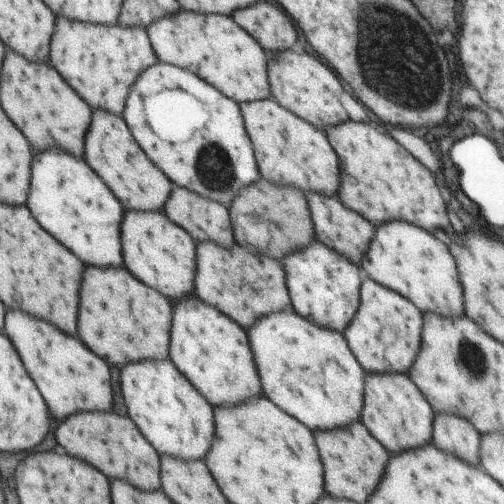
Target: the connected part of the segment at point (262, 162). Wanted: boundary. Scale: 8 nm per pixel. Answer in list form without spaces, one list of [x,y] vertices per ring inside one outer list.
[[[273,98],[254,100],[240,107],[244,114],[245,128],[256,150],[261,178],[278,186],[294,186],[305,197],[308,192],[318,192],[318,196],[338,196],[340,160],[324,131],[282,108]]]

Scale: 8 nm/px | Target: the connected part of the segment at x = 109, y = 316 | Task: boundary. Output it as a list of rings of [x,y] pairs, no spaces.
[[[86,266],[86,292],[82,292],[82,328],[78,334],[86,344],[90,344],[92,352],[98,352],[106,362],[124,366],[142,358],[166,358],[171,346],[173,316],[172,302],[164,298],[158,290],[146,286],[138,278],[134,278],[126,268],[98,268]]]

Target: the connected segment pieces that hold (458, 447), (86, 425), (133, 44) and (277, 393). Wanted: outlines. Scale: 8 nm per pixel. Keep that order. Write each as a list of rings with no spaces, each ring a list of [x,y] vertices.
[[[436,414],[432,424],[432,438],[440,450],[446,450],[466,462],[478,464],[480,436],[476,428],[456,414]]]
[[[78,412],[58,424],[58,444],[68,454],[102,468],[110,478],[130,480],[144,492],[162,488],[161,456],[128,416],[118,416],[116,412]]]
[[[56,18],[56,32],[53,35],[52,50],[50,60],[54,60],[54,66],[74,88],[78,88],[78,94],[92,106],[104,112],[110,112],[114,116],[123,117],[129,94],[133,84],[150,67],[157,63],[152,43],[150,42],[147,29],[126,28],[126,25],[116,24],[116,26],[100,26],[100,24],[86,24],[86,22],[76,22],[68,18]]]
[[[296,311],[292,312],[272,312],[262,316],[262,320],[258,320],[258,324],[254,324],[254,328],[248,328],[246,332],[250,332],[250,344],[254,344],[254,356],[258,356],[258,368],[262,368],[262,384],[266,384],[266,398],[274,400],[276,406],[280,406],[284,412],[288,412],[290,416],[294,416],[296,420],[300,420],[310,432],[336,432],[342,428],[350,428],[350,424],[360,422],[362,418],[362,406],[364,406],[364,369],[362,365],[354,358],[354,353],[350,350],[345,336],[330,330],[330,328],[318,328],[318,324],[298,316]]]

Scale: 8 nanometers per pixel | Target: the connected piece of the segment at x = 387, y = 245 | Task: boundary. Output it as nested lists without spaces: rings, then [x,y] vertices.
[[[391,220],[375,230],[374,240],[370,240],[368,252],[362,258],[361,270],[365,276],[405,296],[421,313],[432,312],[444,318],[465,315],[457,264],[444,242],[406,220]]]

